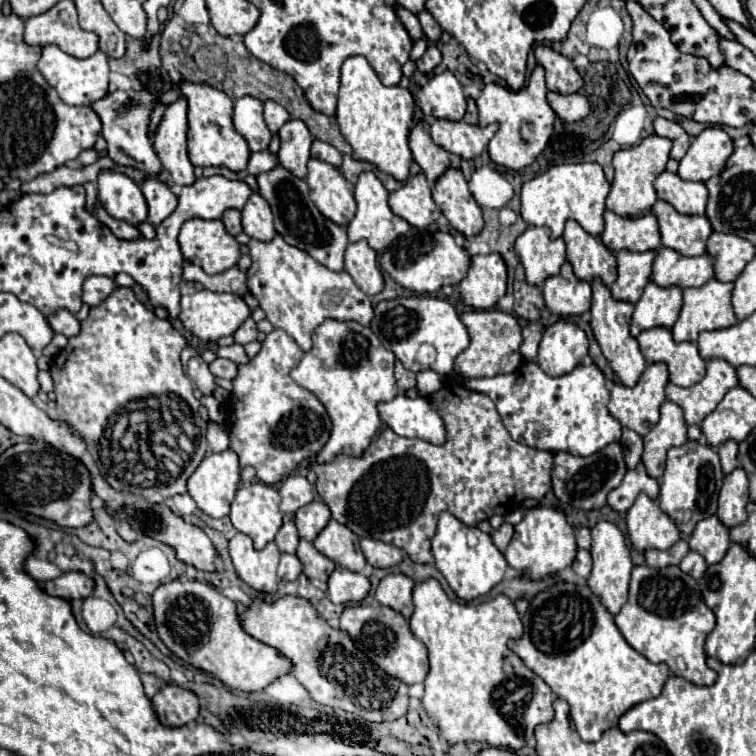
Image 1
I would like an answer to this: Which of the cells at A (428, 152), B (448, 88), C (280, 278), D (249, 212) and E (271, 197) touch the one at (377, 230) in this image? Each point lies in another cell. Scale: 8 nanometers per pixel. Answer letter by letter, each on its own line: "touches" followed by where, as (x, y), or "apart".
A: apart
B: apart
C: apart
D: apart
E: touches (346, 235)

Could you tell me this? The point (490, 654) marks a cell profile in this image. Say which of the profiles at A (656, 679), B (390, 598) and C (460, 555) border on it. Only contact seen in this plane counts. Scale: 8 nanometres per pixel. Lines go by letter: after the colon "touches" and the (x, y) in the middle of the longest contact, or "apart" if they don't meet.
A: touches (525, 663)
B: touches (412, 600)
C: touches (469, 601)

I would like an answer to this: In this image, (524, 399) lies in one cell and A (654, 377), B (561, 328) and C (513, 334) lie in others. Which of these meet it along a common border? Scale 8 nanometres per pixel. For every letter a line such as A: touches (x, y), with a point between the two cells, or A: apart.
A: touches (609, 410)
B: touches (557, 375)
C: touches (487, 376)

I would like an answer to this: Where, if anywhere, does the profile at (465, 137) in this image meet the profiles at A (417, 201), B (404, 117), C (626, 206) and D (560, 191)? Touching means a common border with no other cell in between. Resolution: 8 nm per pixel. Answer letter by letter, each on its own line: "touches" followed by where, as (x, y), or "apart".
A: apart
B: apart
C: apart
D: apart

